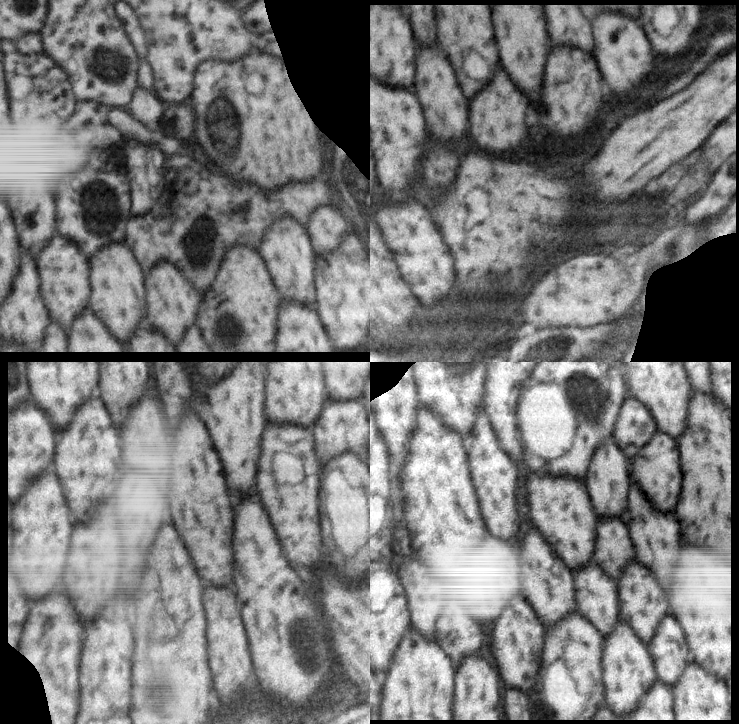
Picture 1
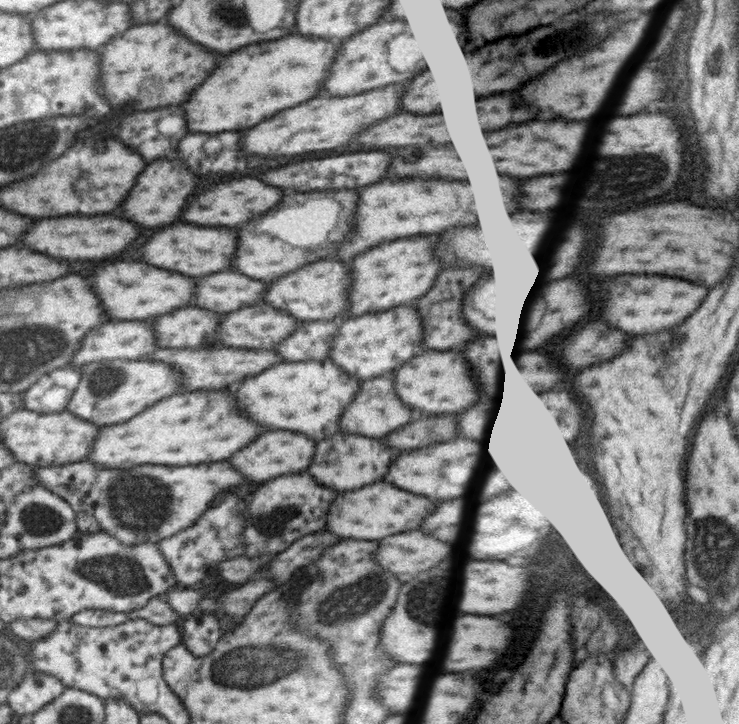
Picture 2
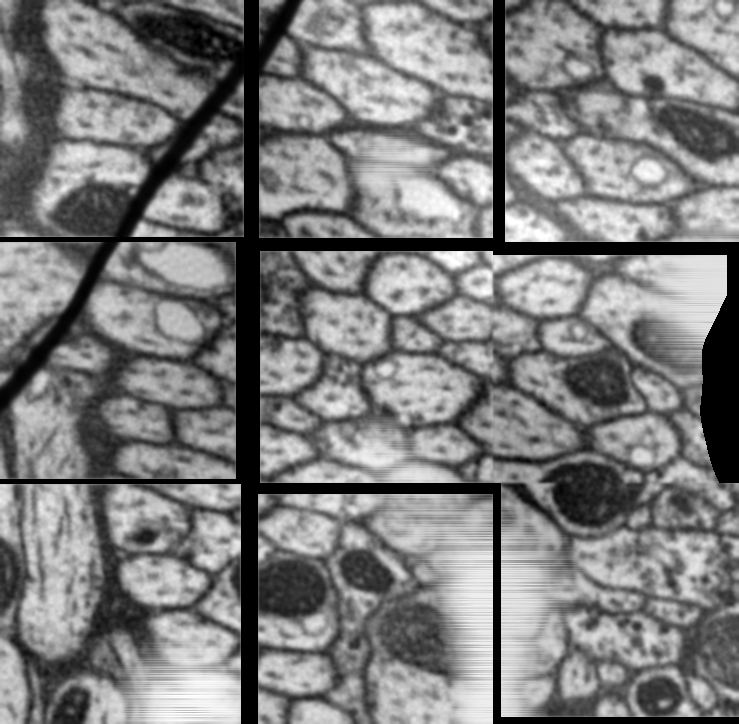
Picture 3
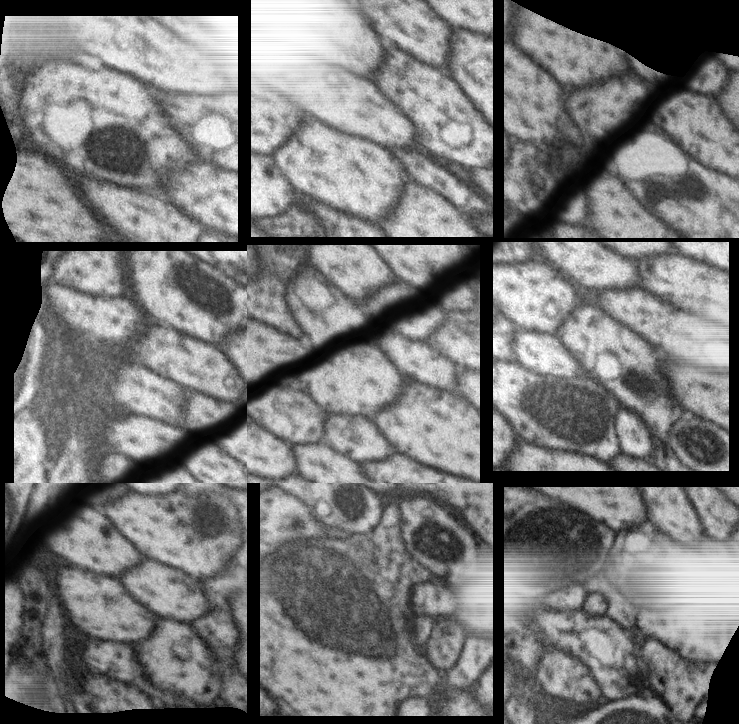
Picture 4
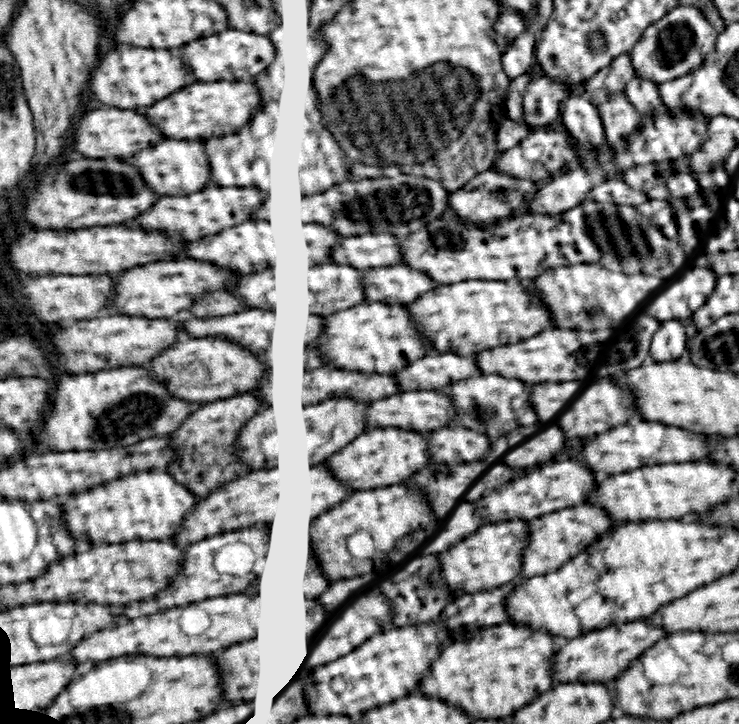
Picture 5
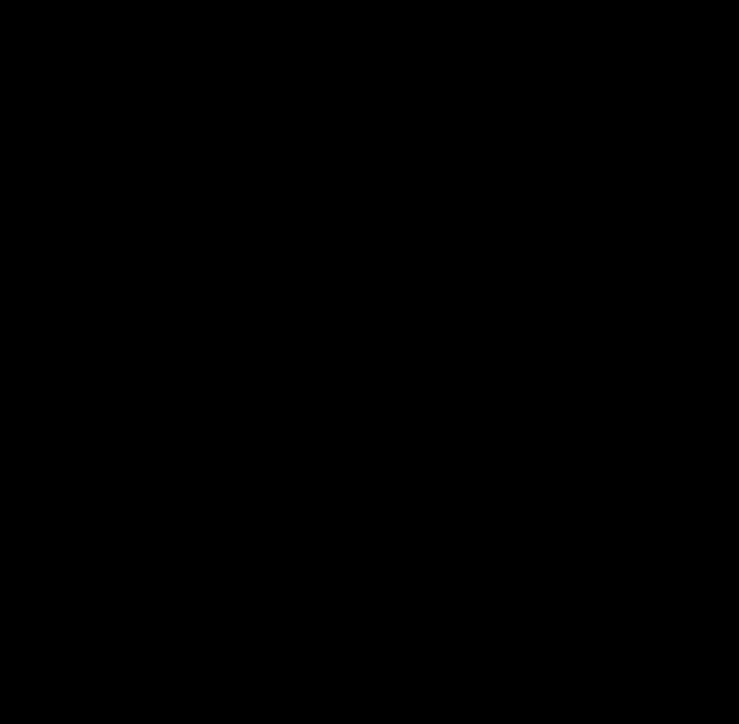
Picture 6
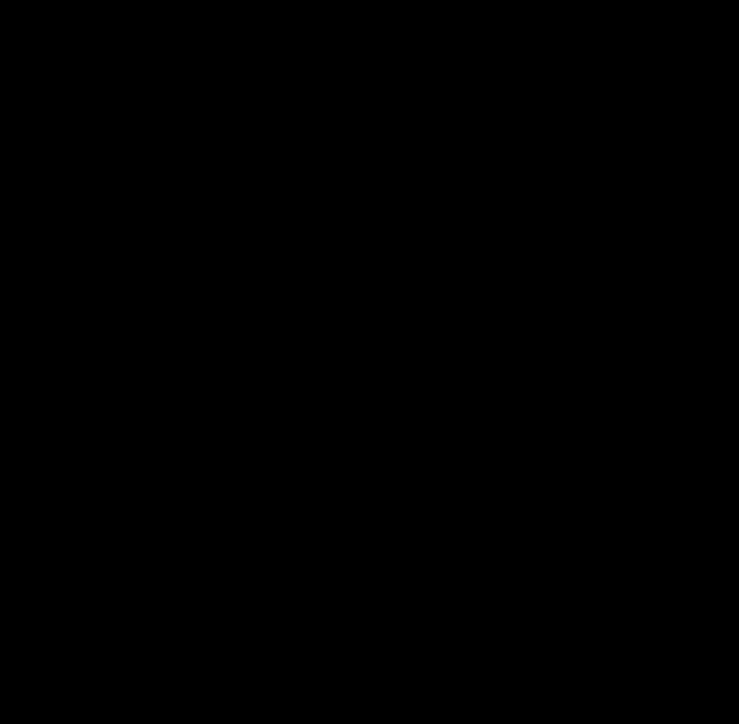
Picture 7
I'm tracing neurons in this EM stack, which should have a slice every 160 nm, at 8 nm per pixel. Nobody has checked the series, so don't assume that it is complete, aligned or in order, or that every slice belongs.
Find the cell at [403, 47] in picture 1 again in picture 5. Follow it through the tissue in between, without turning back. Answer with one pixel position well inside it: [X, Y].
[208, 367]

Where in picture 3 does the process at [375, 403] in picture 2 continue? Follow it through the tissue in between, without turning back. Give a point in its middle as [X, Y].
[337, 395]

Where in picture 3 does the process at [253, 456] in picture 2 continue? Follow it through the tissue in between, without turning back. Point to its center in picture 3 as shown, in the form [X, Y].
[437, 444]

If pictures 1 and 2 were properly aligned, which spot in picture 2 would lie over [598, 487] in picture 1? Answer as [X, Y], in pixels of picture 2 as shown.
[94, 334]

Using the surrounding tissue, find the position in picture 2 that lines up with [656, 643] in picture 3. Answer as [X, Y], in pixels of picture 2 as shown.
[77, 660]

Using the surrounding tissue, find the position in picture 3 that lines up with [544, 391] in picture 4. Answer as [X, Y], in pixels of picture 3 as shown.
[557, 371]

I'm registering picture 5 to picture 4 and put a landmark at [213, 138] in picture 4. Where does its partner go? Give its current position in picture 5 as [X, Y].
[146, 565]

